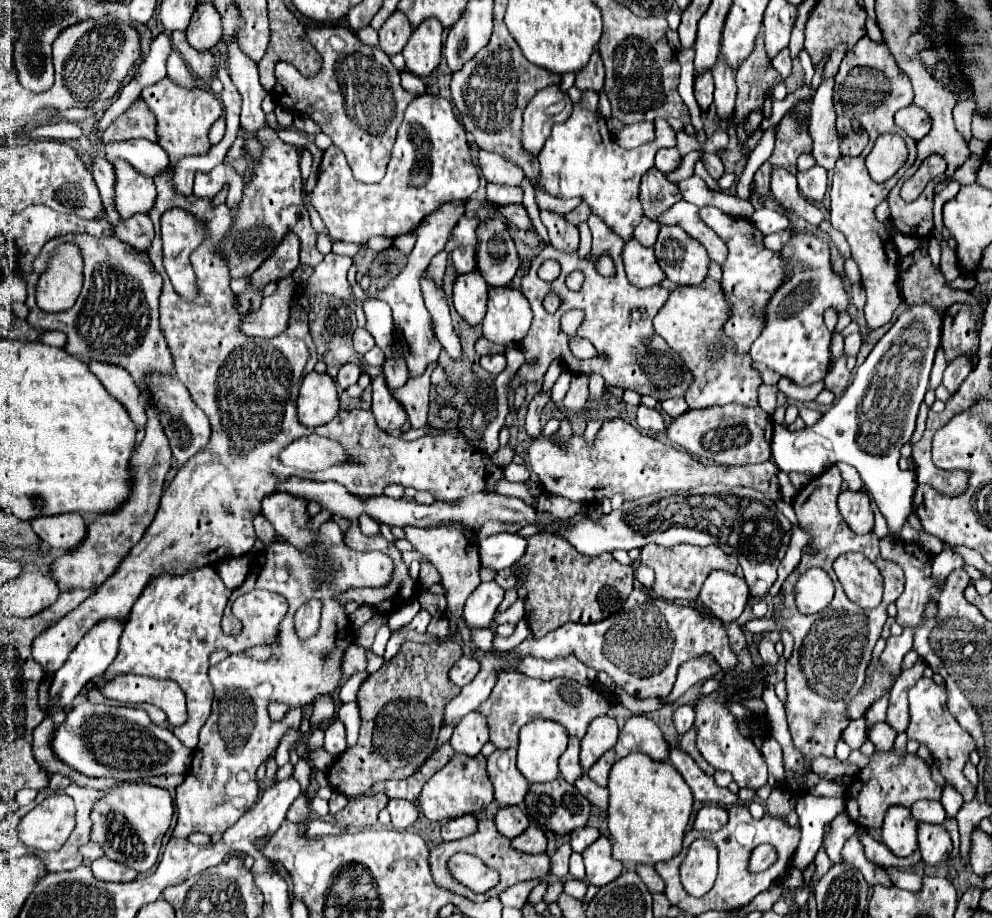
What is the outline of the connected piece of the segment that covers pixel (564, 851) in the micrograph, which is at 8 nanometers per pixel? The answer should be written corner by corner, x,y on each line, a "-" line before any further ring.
564,843
562,847
558,847
558,851
552,855
552,875
558,879
568,877
568,859
570,859
570,845

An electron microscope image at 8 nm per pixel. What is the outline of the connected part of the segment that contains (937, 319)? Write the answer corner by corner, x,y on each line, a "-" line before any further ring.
926,303
910,305
906,307
896,323
888,329
888,333
876,343
876,347
870,351
866,361
858,367
854,381
842,395
842,399
830,407
830,411
814,425
800,431
788,431
786,425
774,425
774,437
772,437
772,457
780,471
792,473
810,473
812,477
818,477
828,465
834,465
838,461
844,461
858,469
862,481
868,485
868,489
874,495
874,501
880,509
880,513
886,517
892,535
898,537
898,529
912,513
912,495
918,487
916,475
912,471
902,471
898,467
900,449
904,443
912,439
912,433
916,429
916,415
920,409
920,403
924,401
930,369
934,363
936,349
940,347
940,335
942,335
942,313

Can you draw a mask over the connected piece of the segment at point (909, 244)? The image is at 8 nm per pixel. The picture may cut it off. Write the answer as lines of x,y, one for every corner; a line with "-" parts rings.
894,233
894,243
898,247
898,253
902,257
908,257
908,255
914,255
918,249
920,249
920,239
918,237
908,237
904,233

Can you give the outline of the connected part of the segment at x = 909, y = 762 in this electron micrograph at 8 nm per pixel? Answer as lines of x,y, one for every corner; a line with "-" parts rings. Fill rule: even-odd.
890,749
886,753
874,753
870,763
858,771
850,787
850,797
846,793
846,811
858,827
880,829
884,813
890,805
912,807
912,803
918,799
940,799
940,785
932,779
930,765
916,753
898,757
894,749

